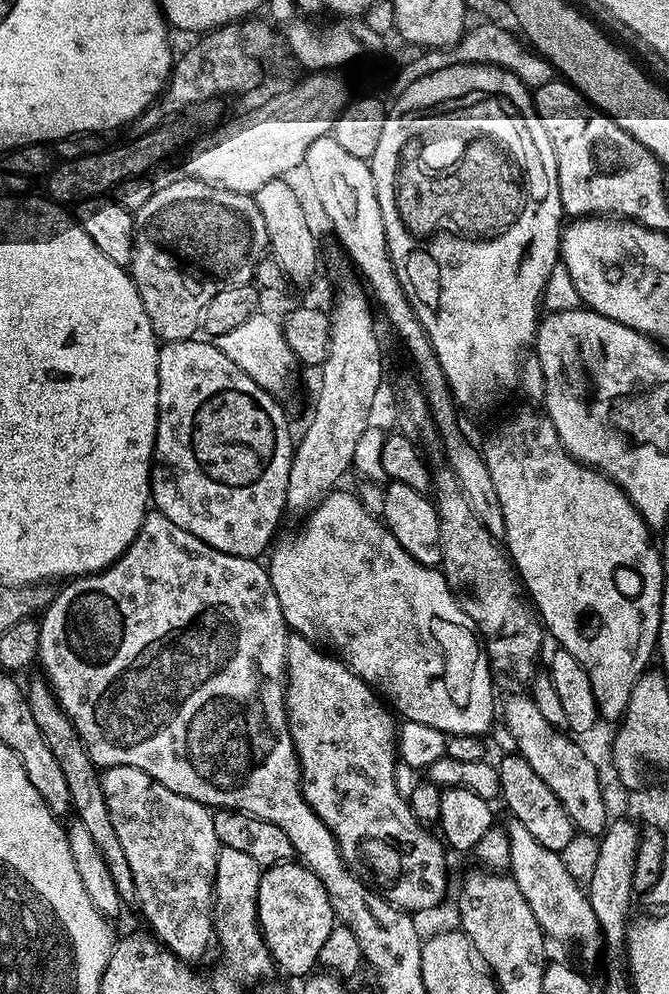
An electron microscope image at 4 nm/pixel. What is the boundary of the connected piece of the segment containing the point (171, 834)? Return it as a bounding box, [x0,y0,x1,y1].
[100,766,222,962]

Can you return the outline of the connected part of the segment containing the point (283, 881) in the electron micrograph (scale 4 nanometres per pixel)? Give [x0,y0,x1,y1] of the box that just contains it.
[258,862,337,978]

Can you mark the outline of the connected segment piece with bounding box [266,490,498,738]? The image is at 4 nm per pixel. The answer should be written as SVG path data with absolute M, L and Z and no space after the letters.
M333 490L328 493L327 498L307 517L306 523L308 525L289 542L288 548L273 547L267 557L268 577L274 586L274 594L278 594L278 606L282 606L284 621L288 623L289 629L293 633L302 635L307 640L335 653L351 672L358 674L370 687L375 688L377 693L404 720L413 720L414 722L422 722L426 726L434 726L445 732L449 737L483 737L483 732L491 726L492 719L495 716L497 719L498 700L492 697L492 676L494 677L494 672L490 667L487 651L482 647L481 637L478 635L477 629L473 627L472 619L462 610L460 601L450 590L443 571L439 567L427 568L422 562L410 558L410 554L406 554L406 550L402 550L402 546L398 546L398 538L394 538L394 534L388 529L387 524L381 522L377 517L376 521L360 505L358 497L340 491Z

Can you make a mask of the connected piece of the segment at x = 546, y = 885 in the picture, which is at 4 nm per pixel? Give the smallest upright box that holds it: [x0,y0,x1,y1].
[506,819,602,960]

